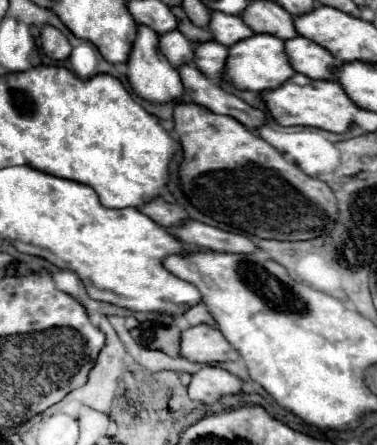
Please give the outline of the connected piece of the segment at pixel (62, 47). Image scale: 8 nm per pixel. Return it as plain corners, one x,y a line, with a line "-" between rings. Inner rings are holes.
46,25
46,27
42,29
40,41
42,41
42,51
44,51
48,57
56,59
56,61
66,59
66,57
70,55
70,51
72,51
68,39
66,39
56,27
52,27
52,25

